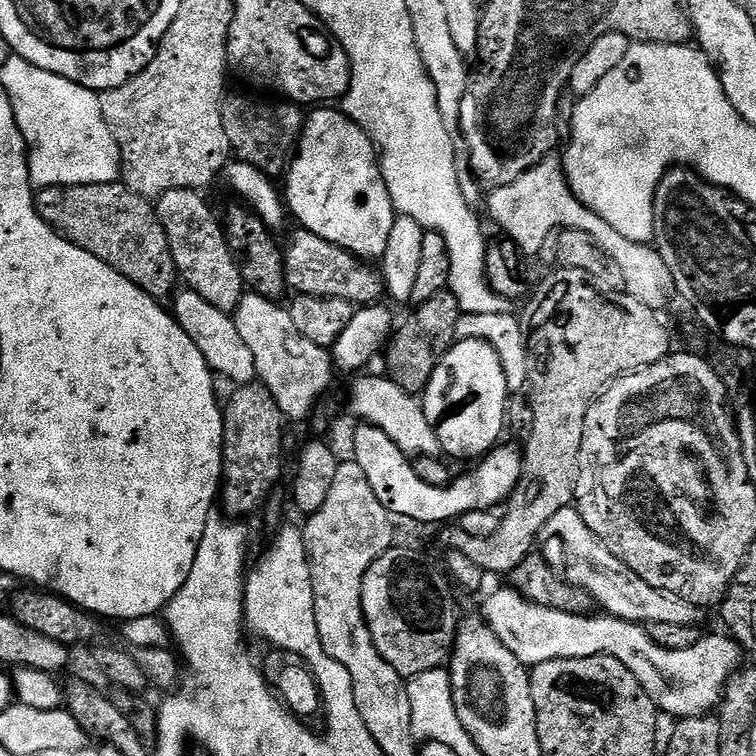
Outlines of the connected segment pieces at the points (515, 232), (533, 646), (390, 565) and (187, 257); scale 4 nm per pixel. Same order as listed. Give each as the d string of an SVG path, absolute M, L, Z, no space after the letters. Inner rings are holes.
M546 159L538 166L526 170L526 174L514 178L514 182L491 189L487 193L486 204L487 200L488 212L492 215L493 222L500 227L499 231L503 235L509 236L519 246L525 257L531 258L547 242L548 235L550 240L557 230L582 230L590 234L590 238L594 238L594 242L598 242L598 246L602 246L602 250L606 250L606 254L610 254L614 262L618 262L622 269L622 278L626 278L624 292L638 298L642 306L650 306L650 310L660 314L671 302L672 296L674 300L677 295L674 274L670 274L670 266L662 262L662 254L658 254L658 250L651 243L630 242L630 238L618 234L618 230L614 230L610 222L598 218L594 210L587 208L573 194L563 163L559 159Z
M505 586L500 588L484 604L482 619L484 623L494 630L494 634L514 656L521 660L523 664L535 666L542 662L551 660L569 660L570 658L590 658L591 656L609 656L618 658L634 678L650 694L650 698L655 702L657 709L661 713L669 712L675 718L685 716L703 716L711 713L719 705L720 698L724 694L724 687L729 678L742 667L743 656L746 656L745 649L741 648L731 635L708 636L701 635L697 644L690 646L686 650L666 650L660 648L658 642L654 642L648 637L647 631L641 625L627 620L619 620L617 616L599 614L581 614L579 612L563 612L561 608L547 608L541 604L533 604L531 600L521 596L515 588Z
M393 546L368 567L362 582L362 610L370 638L374 638L378 654L405 678L444 668L456 642L458 615L452 597L454 584L439 570L422 553Z
M179 188L178 190L167 191L166 194L157 197L155 203L156 213L159 221L162 222L164 231L166 231L167 242L170 243L171 254L174 255L176 270L181 281L191 291L202 296L206 302L210 302L215 306L229 314L235 313L238 302L246 294L246 285L241 278L241 270L236 262L236 257L226 242L223 223L219 217L212 212L207 202L201 197L203 196L197 189Z

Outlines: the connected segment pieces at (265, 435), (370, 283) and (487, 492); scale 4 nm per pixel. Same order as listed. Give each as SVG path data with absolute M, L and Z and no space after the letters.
M259 382L242 384L223 405L224 474L222 477L223 511L232 518L248 518L268 500L272 487L284 472L284 424L286 418L274 402L274 394Z
M296 230L288 244L286 240L283 253L284 277L293 293L301 296L342 298L354 306L374 304L385 299L383 275L377 269L375 272L371 263L347 252L342 246L334 246L334 242L326 242L326 238L318 238L318 234Z
M361 423L356 427L355 443L356 464L365 471L378 502L393 517L406 518L420 524L442 526L458 520L470 510L494 510L499 507L499 503L501 505L507 501L520 482L523 453L517 445L497 445L474 466L477 468L462 476L457 475L446 487L436 487L418 478L412 460L394 445L394 440L385 431L378 430L372 424Z

